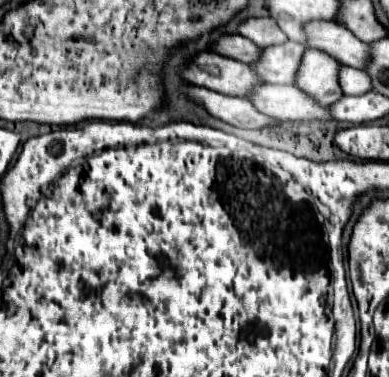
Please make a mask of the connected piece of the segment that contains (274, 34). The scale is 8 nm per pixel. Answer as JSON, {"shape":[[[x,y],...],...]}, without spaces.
{"shape":[[[272,17],[248,19],[246,23],[240,25],[240,35],[252,39],[258,47],[272,47],[288,41],[286,33],[278,27],[278,23]]]}

